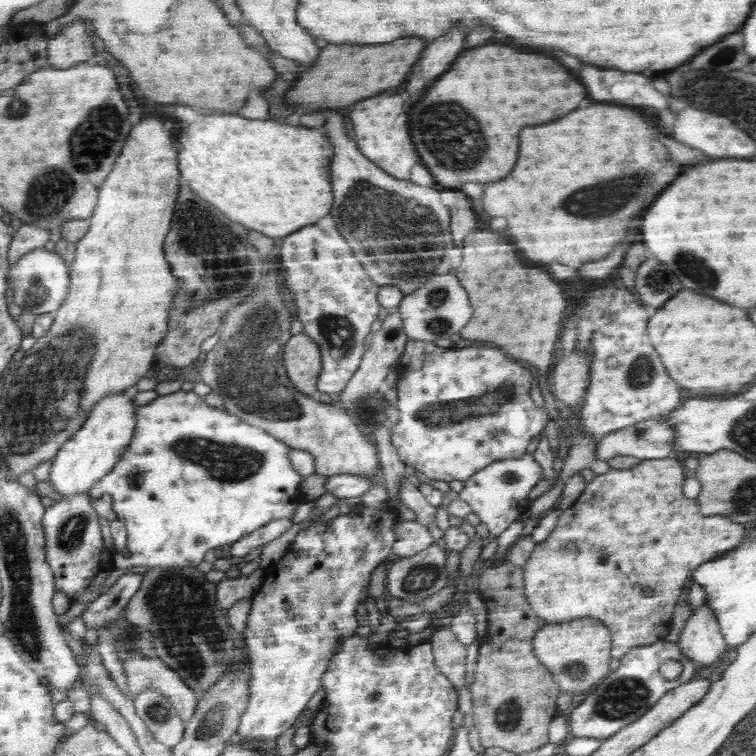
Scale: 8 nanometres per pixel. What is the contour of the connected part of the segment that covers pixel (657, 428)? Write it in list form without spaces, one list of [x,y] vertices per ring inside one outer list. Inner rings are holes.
[[[667,413],[610,432],[596,445],[595,457],[610,460],[618,455],[641,459],[666,458],[671,451],[675,432],[667,422]]]

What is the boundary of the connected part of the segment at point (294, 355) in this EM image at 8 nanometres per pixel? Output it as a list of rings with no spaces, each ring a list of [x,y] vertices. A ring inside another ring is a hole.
[[[302,332],[294,335],[285,348],[284,361],[289,379],[302,388],[302,393],[312,394],[322,368],[320,345]]]

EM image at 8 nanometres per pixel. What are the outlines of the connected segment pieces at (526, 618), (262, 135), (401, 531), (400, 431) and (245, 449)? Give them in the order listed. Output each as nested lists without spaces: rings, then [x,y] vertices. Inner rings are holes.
[[[504,560],[503,563],[498,563],[494,564],[493,567],[488,567],[487,569],[484,569],[482,571],[482,574],[480,577],[480,584],[478,584],[478,590],[477,593],[479,594],[479,596],[484,600],[484,605],[486,605],[486,609],[487,609],[487,632],[485,637],[482,640],[482,646],[480,648],[479,651],[479,656],[477,657],[477,662],[476,665],[473,666],[473,683],[470,685],[470,692],[472,693],[472,704],[473,704],[473,712],[474,712],[474,726],[476,728],[476,730],[478,731],[478,736],[479,740],[481,742],[481,745],[484,748],[490,748],[491,746],[499,746],[500,748],[503,748],[504,750],[507,750],[508,752],[513,752],[516,755],[522,754],[523,752],[530,752],[530,751],[536,751],[538,750],[538,748],[540,747],[544,747],[546,743],[549,742],[549,725],[550,725],[550,720],[552,720],[552,718],[554,718],[554,714],[556,714],[556,698],[558,698],[558,695],[560,694],[560,692],[558,692],[558,694],[556,694],[556,683],[557,681],[554,680],[554,676],[553,673],[551,673],[548,669],[546,669],[546,666],[541,664],[541,660],[540,658],[538,658],[537,654],[534,654],[534,650],[533,650],[533,640],[535,638],[535,636],[537,635],[537,633],[539,631],[541,631],[541,629],[543,627],[546,626],[546,622],[544,620],[542,620],[541,617],[538,617],[536,613],[534,613],[533,610],[533,606],[531,606],[529,604],[529,598],[527,598],[527,594],[525,592],[525,578],[524,578],[524,569],[520,568],[518,565],[512,564],[510,561],[508,560]]]
[[[189,106],[176,108],[176,117],[183,127],[178,134],[178,142],[182,144],[178,152],[178,156],[182,156],[182,178],[188,180],[188,186],[194,188],[200,198],[226,212],[230,220],[262,232],[264,236],[282,240],[302,227],[315,225],[330,212],[333,205],[330,164],[335,150],[324,132],[320,134],[318,130],[300,128],[294,121],[280,124],[272,120],[248,120],[236,114],[212,114],[200,118],[200,122],[193,122],[191,118],[195,115]]]
[[[398,518],[394,529],[396,529],[397,540],[393,544],[392,558],[414,556],[435,541],[428,528],[415,520],[404,521]]]
[[[408,340],[408,344],[398,362],[399,378],[397,383],[398,400],[395,403],[395,412],[399,414],[399,422],[391,426],[391,441],[397,448],[403,463],[408,467],[414,467],[428,478],[434,480],[444,480],[450,482],[452,480],[468,480],[476,475],[478,471],[489,466],[498,460],[517,459],[524,457],[524,452],[528,448],[528,444],[532,442],[534,436],[538,436],[542,432],[542,428],[547,426],[548,414],[544,407],[537,407],[530,397],[532,373],[528,369],[518,366],[518,362],[508,360],[498,348],[492,346],[470,346],[470,348],[446,349],[438,347],[435,344],[426,344],[424,341]]]
[[[180,390],[174,394],[159,395],[149,404],[142,406],[137,414],[137,435],[129,446],[129,450],[126,451],[118,466],[105,479],[96,484],[90,492],[91,496],[96,498],[110,494],[118,519],[126,524],[128,530],[127,548],[131,555],[125,557],[121,552],[115,551],[111,568],[125,569],[138,566],[150,566],[150,568],[164,566],[196,567],[198,564],[202,564],[202,560],[206,560],[206,556],[210,556],[210,552],[214,552],[214,548],[222,548],[222,545],[225,544],[234,544],[238,539],[250,535],[257,528],[266,526],[274,519],[291,520],[301,502],[296,500],[296,490],[298,490],[298,484],[302,482],[301,473],[293,468],[290,459],[292,450],[285,441],[278,440],[274,434],[243,421],[241,417],[234,416],[234,413],[228,412],[225,408],[214,408],[214,405],[207,405],[206,399],[202,399],[192,391]]]

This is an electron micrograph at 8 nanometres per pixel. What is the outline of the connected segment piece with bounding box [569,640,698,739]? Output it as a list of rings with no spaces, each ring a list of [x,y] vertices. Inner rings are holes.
[[[660,640],[657,644],[634,648],[620,660],[619,668],[602,679],[596,691],[573,709],[570,714],[570,736],[608,739],[617,735],[622,729],[641,719],[669,691],[686,684],[694,676],[698,676],[698,665],[690,661],[681,646],[674,642]],[[671,659],[682,663],[684,668],[678,677],[667,680],[658,669]]]

